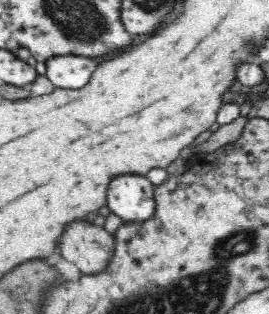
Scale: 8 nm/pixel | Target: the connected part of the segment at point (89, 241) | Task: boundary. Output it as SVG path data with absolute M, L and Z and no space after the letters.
M88 221L70 223L64 229L58 247L62 249L62 255L86 275L104 271L114 255L114 239L110 233Z

